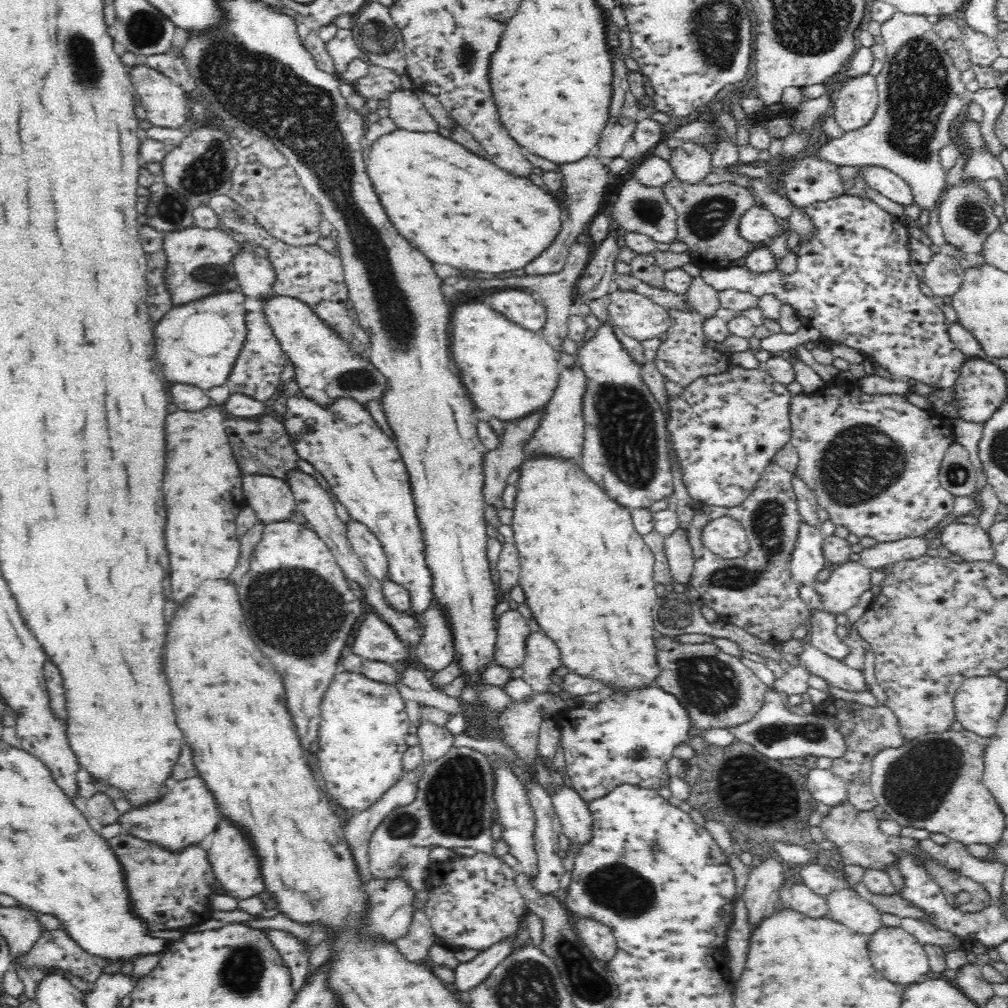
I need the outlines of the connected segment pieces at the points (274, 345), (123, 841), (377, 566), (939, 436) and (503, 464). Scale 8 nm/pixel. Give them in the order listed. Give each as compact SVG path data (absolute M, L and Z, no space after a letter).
M263 310L260 312L248 311L246 314L246 326L248 327L246 342L242 346L242 350L225 385L232 393L242 393L258 401L262 400L265 403L271 403L282 387L280 376L282 376L284 366L286 366L287 358L282 352L278 339L268 324Z
M121 834L108 840L116 857L127 874L137 914L148 923L148 929L187 930L199 926L211 918L213 909L210 900L216 890L222 890L221 883L212 871L208 850L201 844L192 843L172 851L160 843L144 840L132 834Z
M354 519L345 524L346 537L353 551L360 558L366 570L380 582L387 578L387 559L385 558L381 542L371 532L368 525Z
M841 380L824 382L823 386L813 393L792 394L788 411L790 411L790 427L792 430L790 444L797 450L797 458L799 459L795 474L808 485L817 504L824 506L822 510L826 510L826 514L828 514L830 522L834 522L834 526L844 526L845 530L854 534L854 536L860 538L868 536L878 543L884 543L924 536L926 532L936 528L936 525L942 522L946 514L953 513L957 496L943 488L939 480L939 472L948 447L955 443L955 435L949 426L949 420L940 416L940 414L931 409L922 410L922 408L914 406L912 402L908 402L905 393L864 393L858 382L848 380L844 382Z
M544 410L520 421L504 423L505 432L500 438L499 447L493 452L483 454L484 478L481 491L485 507L490 506L496 512L504 508L502 496L504 496L504 488L509 485L506 479L514 468L524 464L526 459L522 454L521 446L538 428L542 414Z

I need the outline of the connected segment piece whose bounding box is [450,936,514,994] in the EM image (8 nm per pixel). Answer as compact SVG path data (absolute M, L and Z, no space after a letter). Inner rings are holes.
M510 936L506 941L493 945L478 954L474 960L470 962L460 963L460 966L454 970L455 980L450 986L454 986L454 994L459 992L468 992L472 988L476 988L476 985L480 985L488 975L498 966L510 953L513 952L512 940L513 936Z

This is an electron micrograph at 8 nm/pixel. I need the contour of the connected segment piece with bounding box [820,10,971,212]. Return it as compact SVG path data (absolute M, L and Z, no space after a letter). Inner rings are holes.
M896 10L889 19L881 23L880 28L886 56L882 70L874 74L879 96L875 113L860 128L845 131L840 138L830 138L820 153L822 159L840 166L878 166L892 171L908 183L913 192L913 202L920 211L932 212L946 184L940 150L956 140L955 129L971 103L971 93L960 79L963 71L952 61L945 42L938 36L925 14L911 15Z

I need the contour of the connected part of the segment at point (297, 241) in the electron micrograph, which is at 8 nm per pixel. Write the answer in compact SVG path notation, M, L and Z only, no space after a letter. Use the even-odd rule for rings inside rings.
M239 160L232 171L232 188L228 195L254 213L256 220L278 240L294 246L316 244L321 237L321 211L313 196L302 186L295 170L288 164L279 170L266 170L262 162Z

